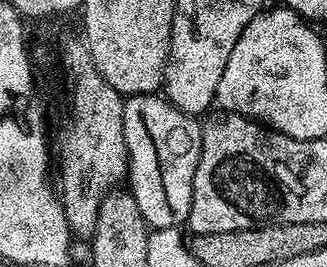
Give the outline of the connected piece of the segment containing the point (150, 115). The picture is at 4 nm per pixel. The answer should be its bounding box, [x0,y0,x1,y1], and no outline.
[123,93,202,230]

